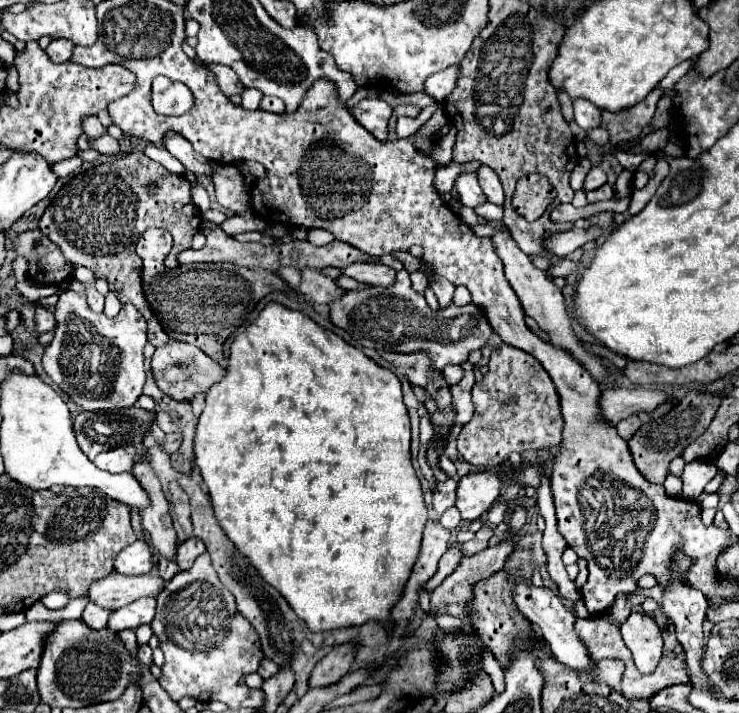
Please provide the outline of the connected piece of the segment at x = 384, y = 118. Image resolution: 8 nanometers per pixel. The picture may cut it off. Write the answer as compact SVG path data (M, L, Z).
M362 99L354 111L354 119L366 127L378 141L388 141L388 119L392 115L392 107L380 99Z

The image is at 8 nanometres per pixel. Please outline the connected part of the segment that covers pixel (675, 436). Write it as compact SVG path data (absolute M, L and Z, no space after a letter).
M690 391L690 393L686 393L686 397L682 401L678 401L674 405L674 409L668 415L652 421L652 423L644 423L640 427L640 431L636 431L636 435L632 435L632 439L628 441L628 449L632 453L636 469L650 483L664 483L670 461L680 457L684 453L684 447L688 447L688 443L696 441L708 429L716 409L720 407L720 401L722 401L720 395Z

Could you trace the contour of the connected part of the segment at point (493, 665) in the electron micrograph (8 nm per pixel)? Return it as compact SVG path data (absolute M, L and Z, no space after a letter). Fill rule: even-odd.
M487 650L482 653L482 667L489 674L495 691L503 692L505 689L504 670L494 655L491 652L488 654Z

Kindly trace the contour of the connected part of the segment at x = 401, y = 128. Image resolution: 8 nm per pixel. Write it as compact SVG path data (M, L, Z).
M437 104L427 106L421 109L416 118L400 117L396 123L396 133L399 138L407 138L416 133L424 125L437 109Z

